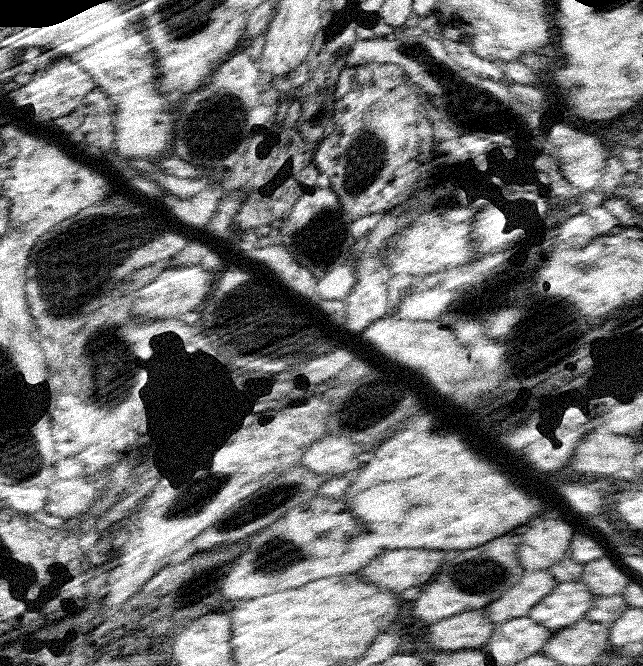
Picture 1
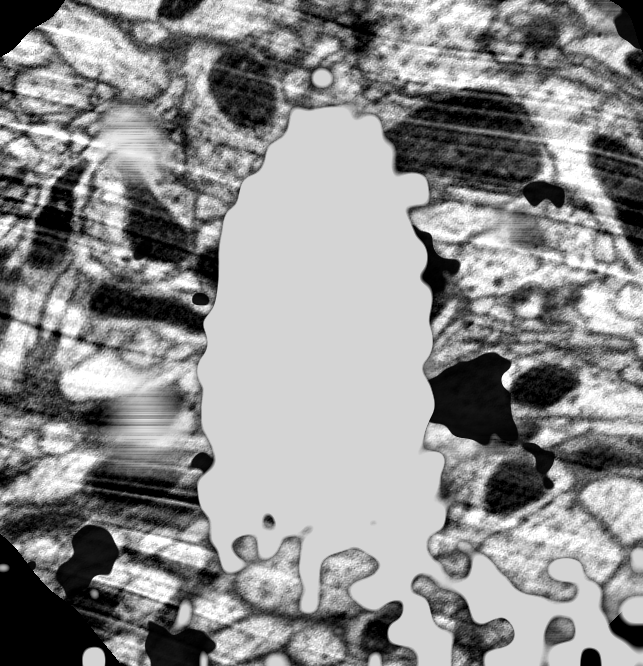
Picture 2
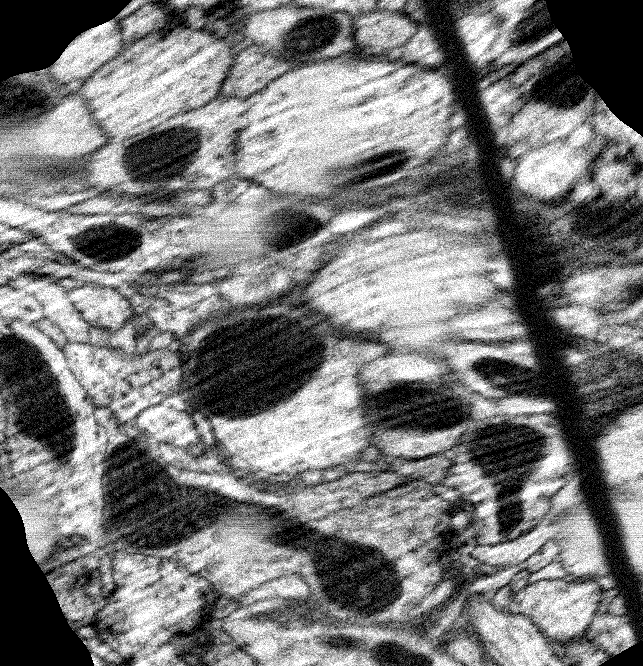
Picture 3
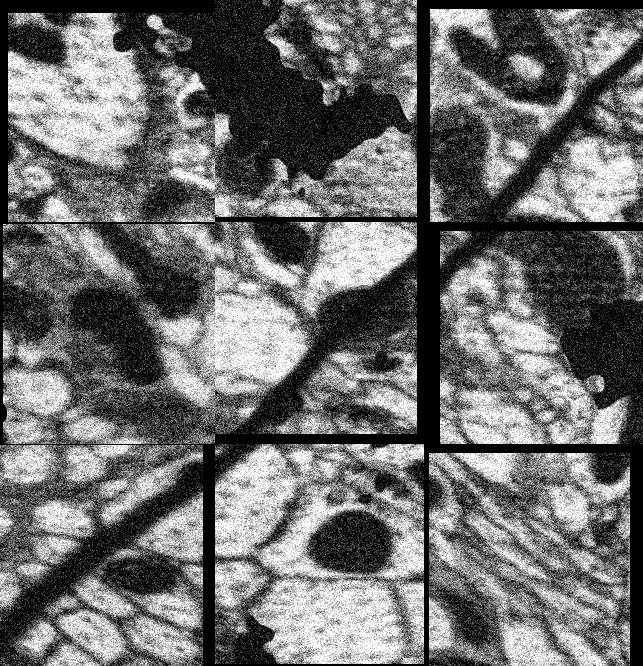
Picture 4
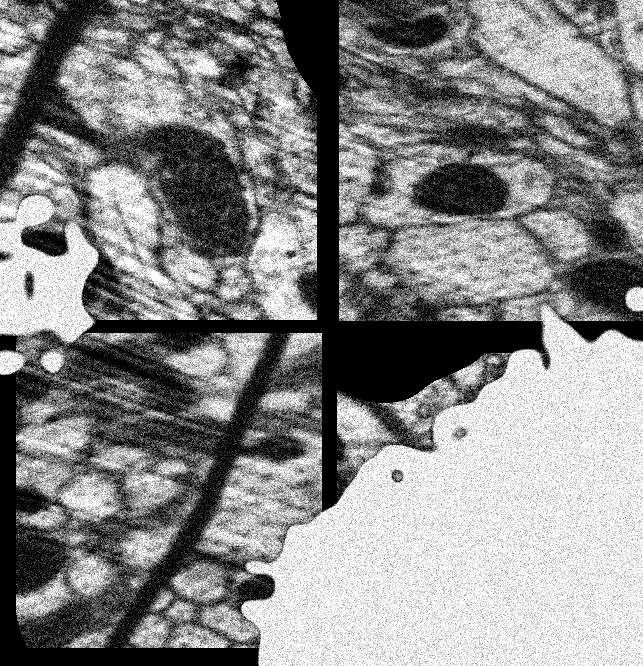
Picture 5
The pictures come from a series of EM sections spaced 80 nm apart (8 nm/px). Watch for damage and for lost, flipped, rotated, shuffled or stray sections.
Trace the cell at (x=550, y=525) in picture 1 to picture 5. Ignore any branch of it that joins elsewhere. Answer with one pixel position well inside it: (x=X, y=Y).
(x=204, y=582)

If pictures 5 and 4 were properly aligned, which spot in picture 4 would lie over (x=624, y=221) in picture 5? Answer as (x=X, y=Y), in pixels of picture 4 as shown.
(x=498, y=627)

